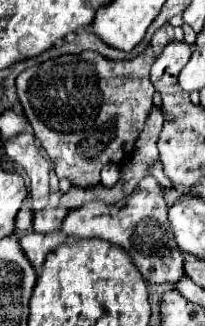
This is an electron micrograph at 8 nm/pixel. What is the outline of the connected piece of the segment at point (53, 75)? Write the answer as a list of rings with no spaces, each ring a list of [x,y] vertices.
[[[164,24],[152,36],[142,56],[138,56],[134,62],[112,62],[96,52],[82,52],[78,56],[66,54],[54,60],[34,64],[18,74],[16,78],[18,100],[24,108],[24,114],[30,120],[36,140],[40,140],[40,146],[46,150],[48,158],[52,160],[58,178],[70,178],[78,186],[98,184],[100,170],[106,164],[122,164],[132,156],[134,140],[142,132],[142,126],[146,124],[146,118],[150,116],[150,110],[154,106],[152,104],[154,86],[148,80],[148,68],[152,66],[152,62],[164,50],[166,44],[182,38],[184,38],[182,28]]]

